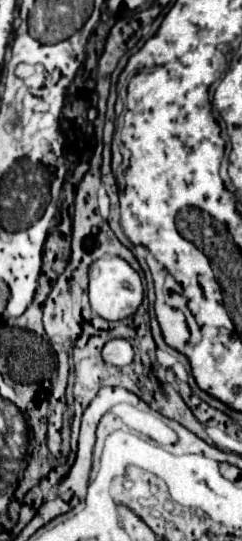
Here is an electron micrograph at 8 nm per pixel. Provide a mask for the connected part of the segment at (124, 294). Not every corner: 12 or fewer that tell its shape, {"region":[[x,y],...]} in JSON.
{"region":[[121,257],[89,269],[89,301],[107,321],[143,301],[139,273]]}

